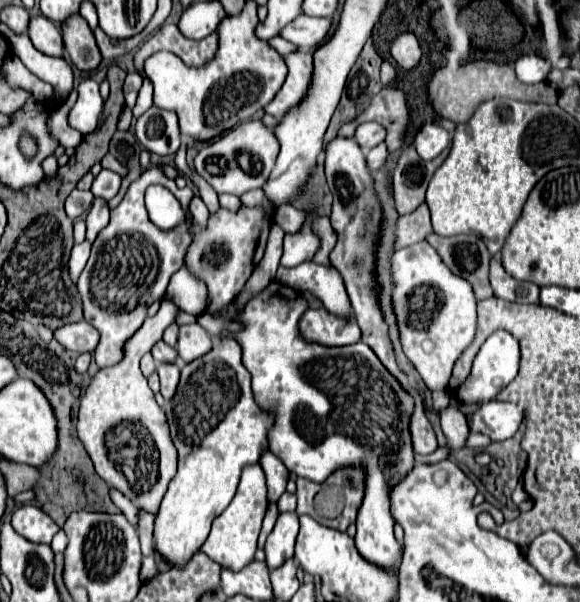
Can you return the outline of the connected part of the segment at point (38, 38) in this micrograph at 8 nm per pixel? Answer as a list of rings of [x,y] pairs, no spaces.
[[[32,17],[28,35],[38,51],[52,57],[64,57],[64,39],[60,27],[56,27],[46,17]]]

